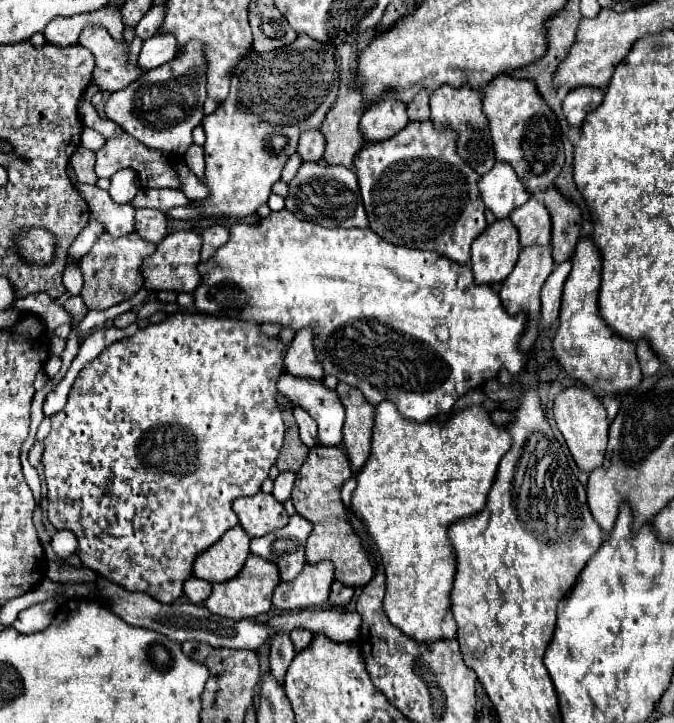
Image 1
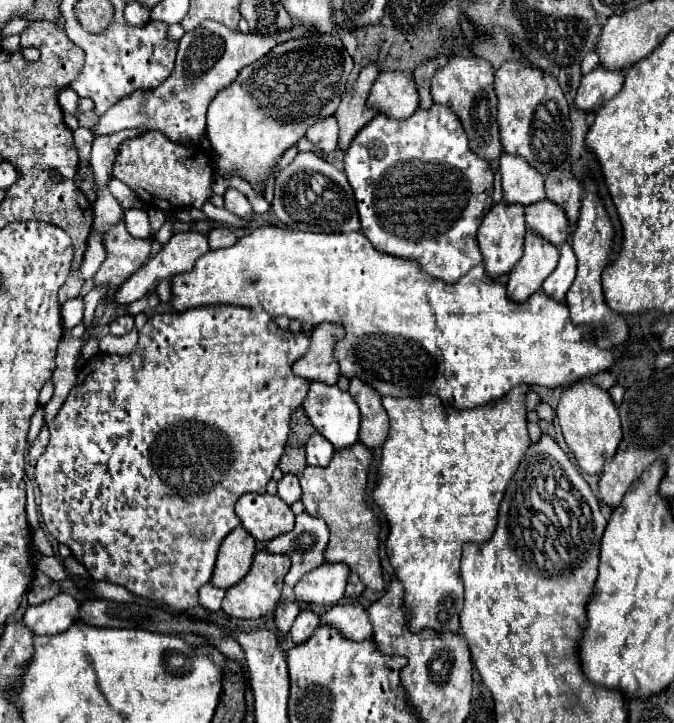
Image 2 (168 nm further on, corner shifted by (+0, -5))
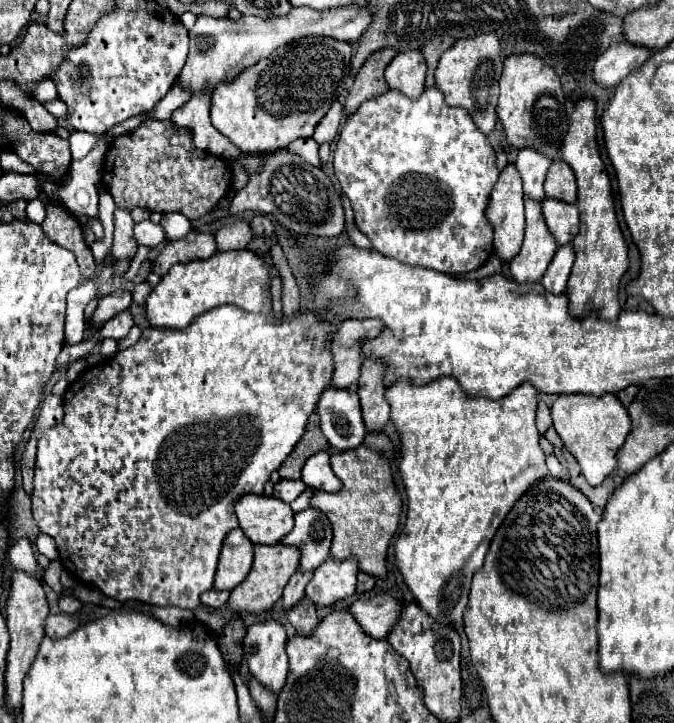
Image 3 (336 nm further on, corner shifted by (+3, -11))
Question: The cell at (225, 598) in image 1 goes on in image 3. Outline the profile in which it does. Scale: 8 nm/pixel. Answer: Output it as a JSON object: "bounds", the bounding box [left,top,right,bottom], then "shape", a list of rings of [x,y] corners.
{"bounds":[228,543,300,613],"shape":[[[282,543],[276,545],[256,545],[254,547],[254,563],[252,569],[248,573],[248,577],[230,591],[230,599],[228,599],[228,607],[238,613],[264,613],[270,611],[272,605],[282,597],[282,591],[288,583],[288,579],[294,575],[294,571],[298,569],[298,561],[300,561],[300,551],[296,547],[288,547]]]}

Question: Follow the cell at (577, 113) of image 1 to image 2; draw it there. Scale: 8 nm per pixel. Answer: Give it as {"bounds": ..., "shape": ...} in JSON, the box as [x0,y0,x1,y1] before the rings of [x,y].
{"bounds":[575,67,625,111],"shape":[[[597,67],[591,73],[583,75],[581,87],[575,97],[575,105],[583,111],[595,111],[605,101],[609,101],[619,93],[623,81],[625,81],[623,73],[611,73],[609,69]]]}

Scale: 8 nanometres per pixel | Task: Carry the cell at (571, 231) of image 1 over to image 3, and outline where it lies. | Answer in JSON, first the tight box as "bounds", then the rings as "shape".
{"bounds":[544,159,576,205],"shape":[[[556,159],[550,165],[544,181],[544,191],[546,191],[546,197],[550,199],[558,199],[570,205],[576,203],[576,179],[568,163],[564,163],[562,159]]]}

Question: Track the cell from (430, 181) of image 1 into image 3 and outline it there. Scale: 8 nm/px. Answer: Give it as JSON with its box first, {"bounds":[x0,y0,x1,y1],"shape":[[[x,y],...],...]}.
{"bounds":[334,87,498,275],"shape":[[[436,87],[426,89],[418,101],[408,101],[408,97],[400,95],[400,91],[392,91],[390,89],[380,99],[370,99],[368,103],[362,103],[360,111],[350,115],[350,119],[342,127],[342,133],[340,133],[340,139],[338,139],[338,147],[336,147],[336,153],[334,153],[334,161],[336,161],[334,173],[336,173],[338,181],[340,181],[342,193],[352,203],[356,225],[370,239],[374,251],[380,251],[382,255],[398,259],[400,263],[406,263],[406,265],[412,265],[412,267],[434,269],[434,271],[440,271],[440,273],[446,273],[446,275],[464,275],[464,273],[476,271],[478,267],[482,267],[488,261],[488,247],[490,247],[490,255],[492,255],[492,227],[484,219],[484,209],[488,205],[490,191],[492,191],[492,187],[498,181],[496,153],[490,147],[488,137],[482,135],[476,129],[476,125],[472,123],[472,117],[464,109],[460,109],[460,107],[448,107]]]}

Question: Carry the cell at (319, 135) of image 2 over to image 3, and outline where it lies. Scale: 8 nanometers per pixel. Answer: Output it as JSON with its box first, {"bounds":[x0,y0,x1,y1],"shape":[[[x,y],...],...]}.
{"bounds":[312,101,342,145],"shape":[[[336,101],[330,111],[324,115],[324,119],[316,125],[316,131],[312,135],[312,139],[322,145],[322,143],[332,143],[338,135],[340,129],[340,121],[342,121],[342,105]]]}

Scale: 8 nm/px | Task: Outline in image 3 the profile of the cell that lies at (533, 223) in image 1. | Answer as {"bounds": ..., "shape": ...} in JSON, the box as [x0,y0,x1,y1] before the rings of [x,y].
{"bounds":[542,199,578,245],"shape":[[[556,199],[542,201],[542,215],[546,227],[552,231],[558,245],[568,245],[578,231],[578,209],[576,205],[560,203]]]}

